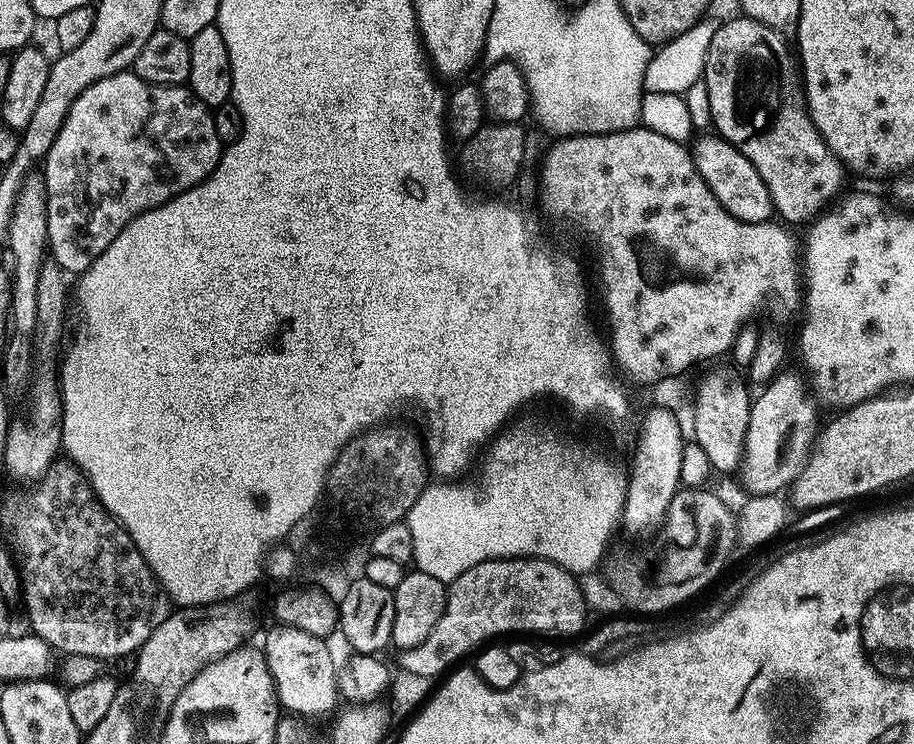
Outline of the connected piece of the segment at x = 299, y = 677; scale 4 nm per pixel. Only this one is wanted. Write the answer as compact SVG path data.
M277 625L264 636L262 651L264 660L268 663L268 672L272 676L272 682L276 687L277 701L285 711L297 712L300 716L324 716L339 701L337 690L338 662L335 661L328 642L323 638L306 631L298 630L288 625Z

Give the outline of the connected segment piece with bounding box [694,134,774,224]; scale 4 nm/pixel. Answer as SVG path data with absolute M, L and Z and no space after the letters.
M704 134L699 138L701 140L697 139L696 148L694 147L696 169L698 174L702 174L706 186L710 186L714 198L718 198L718 202L722 202L722 206L730 214L734 214L734 218L738 218L742 222L749 224L763 220L771 221L774 209L770 190L766 186L766 182L762 182L758 170L754 170L754 166L750 166L750 162L745 156L730 142L726 142L723 136L712 134L710 137L710 134Z

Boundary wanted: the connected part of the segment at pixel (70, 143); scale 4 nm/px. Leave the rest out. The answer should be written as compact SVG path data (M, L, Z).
M131 70L116 72L113 76L107 76L101 80L95 80L86 90L78 94L78 98L70 106L57 137L50 146L47 156L42 161L42 175L46 194L48 195L48 248L51 259L56 261L58 266L62 266L65 273L79 274L86 271L90 265L122 234L122 230L136 216L141 216L143 212L149 212L151 208L157 208L160 204L165 204L167 200L172 200L178 194L190 190L195 184L200 184L205 180L217 164L220 163L220 153L222 145L218 138L218 130L214 130L214 118L208 105L203 104L196 95L184 86L165 86L163 84L148 84L142 78L138 78Z

